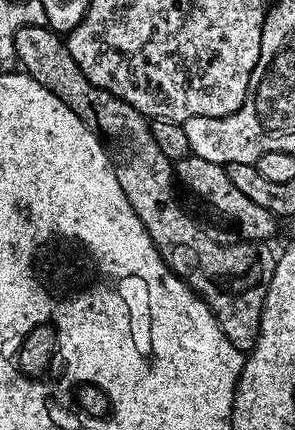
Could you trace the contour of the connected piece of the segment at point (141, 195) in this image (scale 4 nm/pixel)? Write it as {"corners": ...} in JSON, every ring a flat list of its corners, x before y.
{"corners":[[29,24,23,26,16,33,16,61,22,67,23,73,30,75,42,88,50,88,62,104,66,104,71,110,75,110,90,129,95,130,101,139,109,143,120,142,120,162,115,163,114,173,118,184,122,184,122,192,126,192,126,200,130,200,130,208,142,220,150,240,158,248,162,260,174,273,176,273,185,284,192,289,193,294,200,298,210,308,210,312,218,320,222,332,234,344,234,348,242,351,249,351,256,343,258,336,259,320,262,316,262,308,266,300,266,292,270,288,270,280,274,276,277,255,272,254,271,245,262,242,249,242,247,240,237,241,237,246,223,246,220,242,215,242,186,211,180,207,180,202,176,199,176,194,172,191,174,187,174,163,162,153,162,148,154,144,154,136,149,119,138,113,126,100,114,96,105,90,99,90,74,64,74,56,70,56,70,48,67,41,56,31,48,29,47,25]]}

